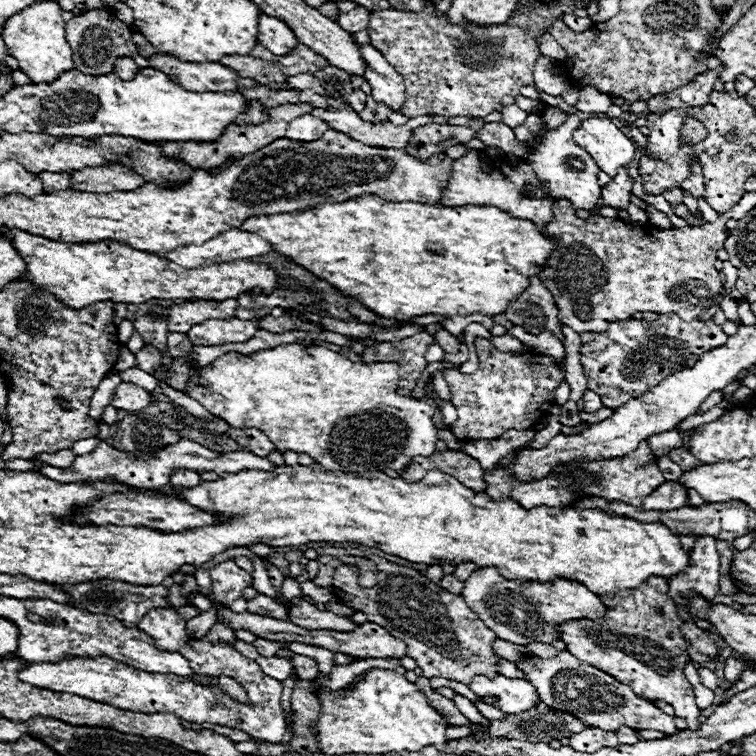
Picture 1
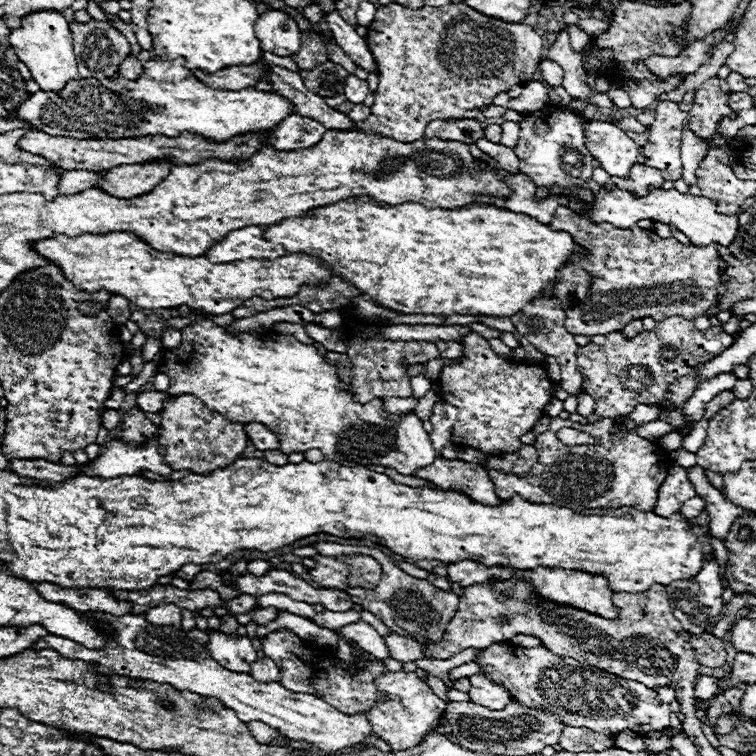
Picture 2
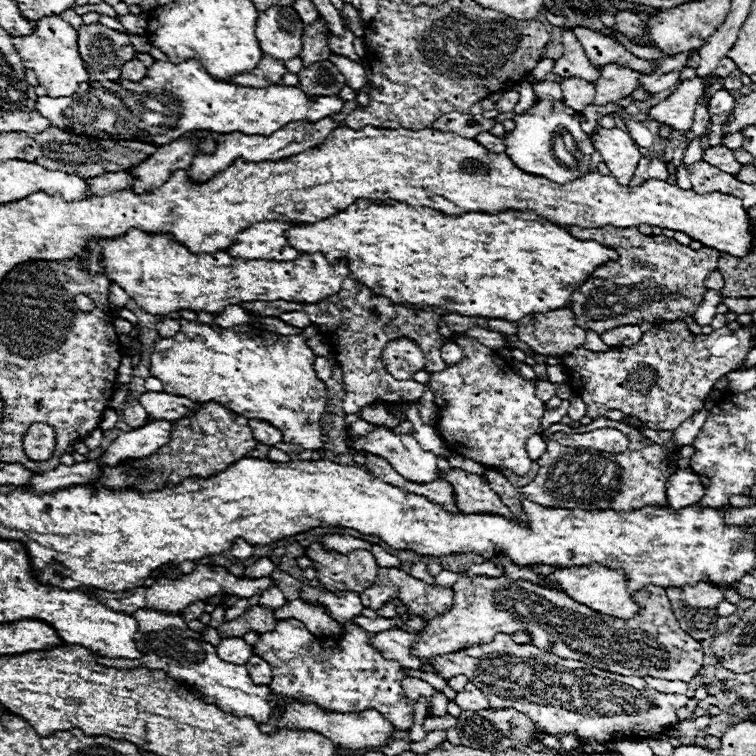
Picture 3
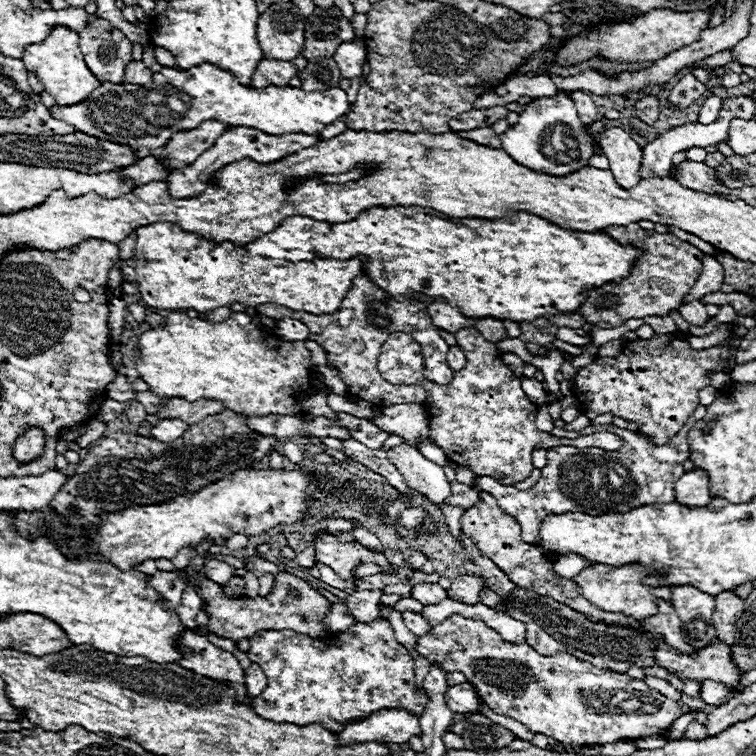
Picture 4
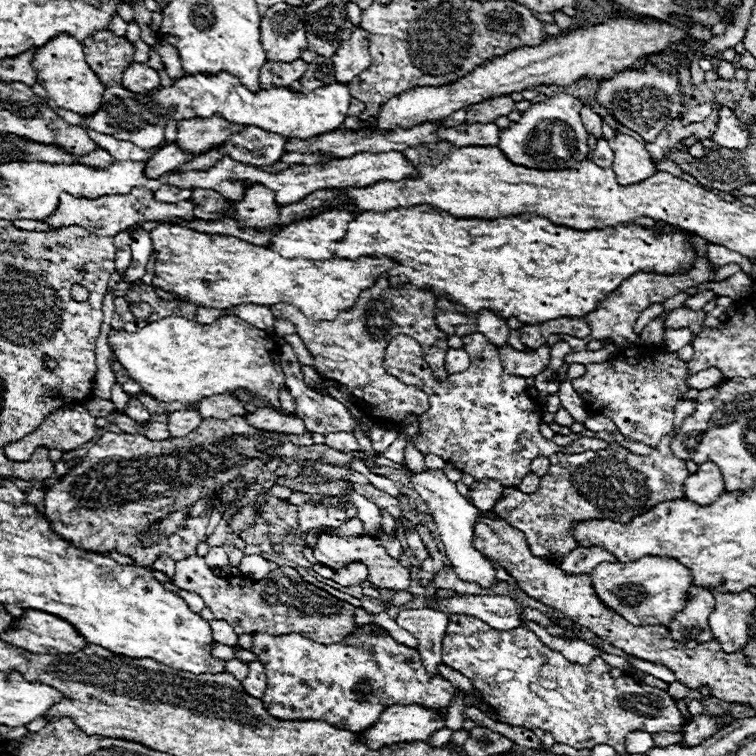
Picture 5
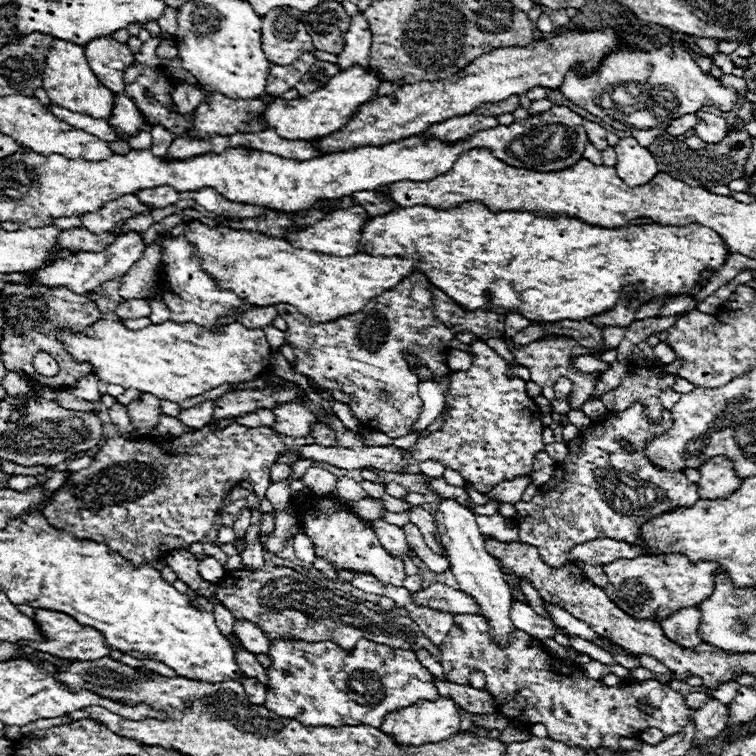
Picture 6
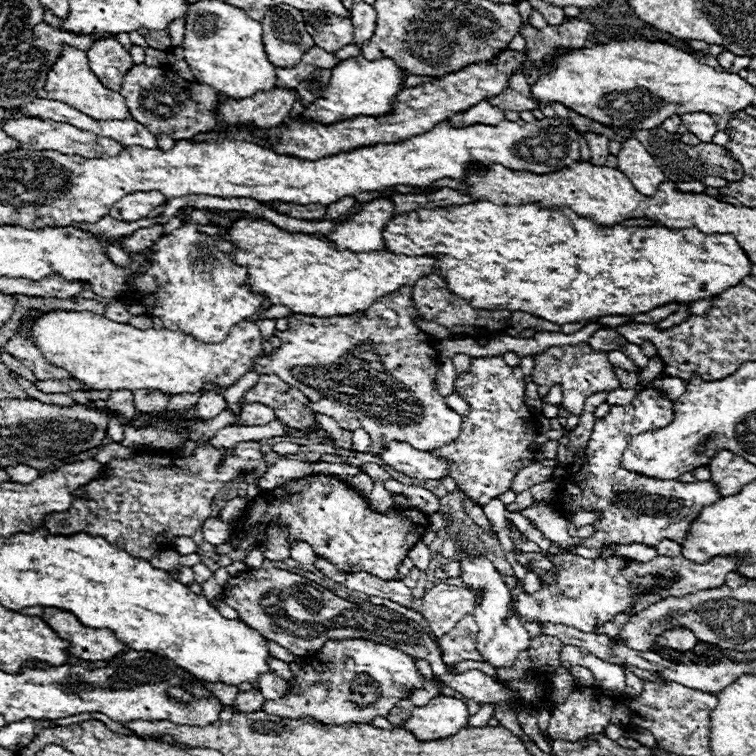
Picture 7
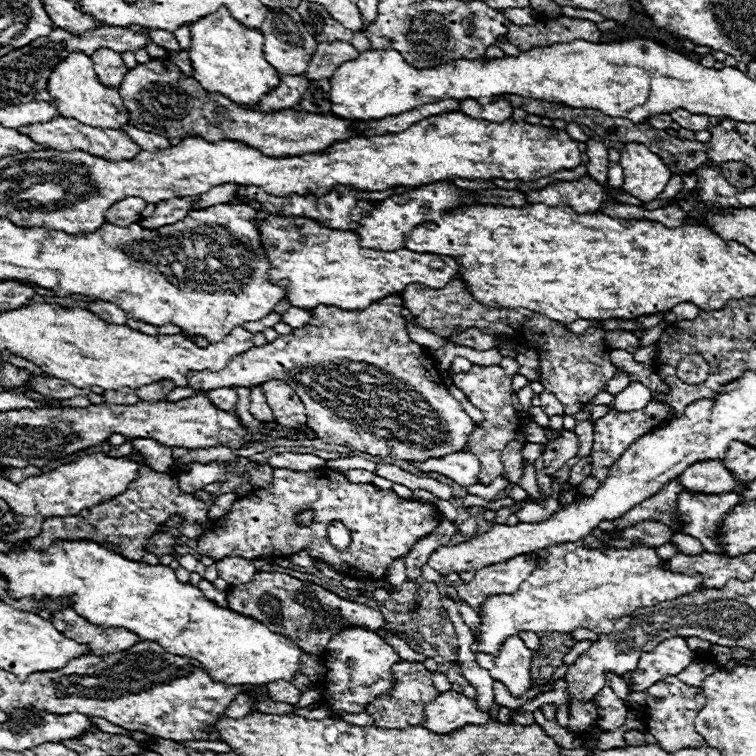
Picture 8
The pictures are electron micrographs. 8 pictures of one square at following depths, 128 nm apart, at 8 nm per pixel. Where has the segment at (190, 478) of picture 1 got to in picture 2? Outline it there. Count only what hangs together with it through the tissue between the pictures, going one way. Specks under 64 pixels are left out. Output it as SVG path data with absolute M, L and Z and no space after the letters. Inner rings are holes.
M157 439L148 440L142 448L130 448L120 440L112 440L84 474L94 478L114 478L124 474L134 476L142 468L160 476L170 476L174 472L158 454Z

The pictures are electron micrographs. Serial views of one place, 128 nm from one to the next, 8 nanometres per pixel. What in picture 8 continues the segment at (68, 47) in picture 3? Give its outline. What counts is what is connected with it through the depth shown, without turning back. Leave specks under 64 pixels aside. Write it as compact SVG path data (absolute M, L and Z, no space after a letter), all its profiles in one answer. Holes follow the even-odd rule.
M72 52L66 60L56 64L54 72L48 78L48 92L52 96L52 102L58 106L60 114L70 116L82 124L90 124L98 128L118 128L120 124L130 120L130 114L122 104L118 90L100 84L90 56L82 52Z

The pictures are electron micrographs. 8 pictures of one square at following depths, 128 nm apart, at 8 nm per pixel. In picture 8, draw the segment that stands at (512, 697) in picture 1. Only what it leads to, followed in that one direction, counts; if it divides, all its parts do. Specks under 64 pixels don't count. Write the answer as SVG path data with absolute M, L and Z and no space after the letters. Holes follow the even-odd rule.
M346 628L330 638L322 660L326 666L322 704L332 708L334 718L342 718L342 714L362 714L366 704L390 694L394 686L392 666L400 662L400 656L378 634L364 628Z

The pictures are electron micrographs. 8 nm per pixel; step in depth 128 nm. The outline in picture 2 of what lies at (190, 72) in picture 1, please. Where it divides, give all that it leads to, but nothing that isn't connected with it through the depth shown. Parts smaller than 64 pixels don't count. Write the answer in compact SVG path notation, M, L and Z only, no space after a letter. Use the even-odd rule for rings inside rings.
M256 62L250 66L222 68L212 74L204 70L194 70L194 74L198 74L198 80L206 80L208 84L214 84L214 88L246 88L262 80L262 66L264 62Z

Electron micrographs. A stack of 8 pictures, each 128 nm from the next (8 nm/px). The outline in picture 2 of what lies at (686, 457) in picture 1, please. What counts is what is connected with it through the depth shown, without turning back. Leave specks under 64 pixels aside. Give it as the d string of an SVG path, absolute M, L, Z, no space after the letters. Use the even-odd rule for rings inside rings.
M698 466L686 468L686 474L688 474L690 482L694 484L696 494L700 494L706 500L706 510L708 510L708 516L710 516L710 534L714 538L724 540L728 530L730 530L730 524L738 516L742 516L744 510L734 506L732 502L726 502L724 496L708 482L702 468L698 468Z

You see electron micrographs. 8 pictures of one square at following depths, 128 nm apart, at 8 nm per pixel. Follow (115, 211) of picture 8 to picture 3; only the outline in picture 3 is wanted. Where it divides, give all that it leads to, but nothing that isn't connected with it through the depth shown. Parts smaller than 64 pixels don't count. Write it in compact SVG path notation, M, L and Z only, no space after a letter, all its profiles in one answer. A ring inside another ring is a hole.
M328 116L326 120L318 120L318 124L310 124L306 120L294 122L294 124L286 124L286 128L280 128L278 132L270 134L270 136L248 136L242 132L234 132L234 134L220 134L216 136L218 140L218 150L214 154L204 154L204 156L196 156L192 166L188 168L188 174L196 180L196 182L206 182L208 178L212 178L216 172L228 168L236 158L242 158L246 162L262 162L262 160L280 160L280 158L288 158L288 156L296 156L304 150L310 150L318 144L322 144L326 140L326 136L330 136L332 130L336 130L338 126L342 126L342 120L334 120Z

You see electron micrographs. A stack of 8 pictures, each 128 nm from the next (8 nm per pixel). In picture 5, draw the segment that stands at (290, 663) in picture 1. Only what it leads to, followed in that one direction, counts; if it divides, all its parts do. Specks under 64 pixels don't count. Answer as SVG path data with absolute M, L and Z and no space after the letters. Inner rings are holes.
M252 662L250 664L248 676L242 680L242 686L244 686L244 690L250 696L260 698L264 694L264 690L266 690L266 676L264 676L264 666L260 662Z

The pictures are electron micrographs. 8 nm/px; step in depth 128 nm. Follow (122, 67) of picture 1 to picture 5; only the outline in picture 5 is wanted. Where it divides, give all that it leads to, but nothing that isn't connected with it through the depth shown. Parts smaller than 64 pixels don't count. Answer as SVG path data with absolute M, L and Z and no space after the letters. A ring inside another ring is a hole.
M134 62L134 64L130 64L130 68L126 68L122 86L126 86L132 92L146 94L146 92L160 86L160 78L158 78L158 72L154 68L148 68L146 64Z

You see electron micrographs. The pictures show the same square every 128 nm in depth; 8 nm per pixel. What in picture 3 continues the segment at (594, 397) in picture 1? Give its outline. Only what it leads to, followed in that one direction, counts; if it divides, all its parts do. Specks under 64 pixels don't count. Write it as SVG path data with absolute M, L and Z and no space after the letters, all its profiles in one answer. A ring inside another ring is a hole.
M574 396L572 400L570 400L570 408L568 408L568 416L572 418L572 420L582 420L584 416L586 416L586 404L582 402L582 398L578 398L578 396Z

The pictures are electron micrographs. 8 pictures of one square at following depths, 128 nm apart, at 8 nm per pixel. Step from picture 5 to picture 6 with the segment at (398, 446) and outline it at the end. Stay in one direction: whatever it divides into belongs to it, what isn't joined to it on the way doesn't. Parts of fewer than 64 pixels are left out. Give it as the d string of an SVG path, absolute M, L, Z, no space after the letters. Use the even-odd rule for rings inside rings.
M438 378L432 382L422 382L420 384L420 398L422 398L422 414L420 420L414 424L410 432L420 432L426 430L444 410L444 392L446 392L446 378Z

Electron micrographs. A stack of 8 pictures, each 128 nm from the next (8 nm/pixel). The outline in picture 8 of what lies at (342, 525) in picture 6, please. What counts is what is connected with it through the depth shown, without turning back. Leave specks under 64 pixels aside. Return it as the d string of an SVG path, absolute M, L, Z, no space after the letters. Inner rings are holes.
M332 468L316 470L286 470L274 472L274 480L264 488L256 488L248 496L240 498L228 516L214 522L214 528L200 536L198 552L222 560L226 556L240 558L264 558L282 556L288 558L300 550L306 550L312 558L332 564L348 578L382 580L388 566L410 552L410 548L432 530L438 528L442 516L430 502L402 500L392 490L378 490L374 484L352 484L344 474ZM300 510L312 512L312 524L300 526L296 514ZM342 522L350 530L350 546L336 550L328 544L328 524Z

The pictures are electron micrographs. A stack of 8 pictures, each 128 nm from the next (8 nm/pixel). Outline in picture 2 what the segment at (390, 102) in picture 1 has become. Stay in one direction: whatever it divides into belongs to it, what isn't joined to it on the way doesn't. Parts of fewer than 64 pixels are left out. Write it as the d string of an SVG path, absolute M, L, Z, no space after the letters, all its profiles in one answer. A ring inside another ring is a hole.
M330 12L326 14L326 22L328 22L328 28L332 30L334 38L336 38L336 44L354 60L356 66L360 66L362 70L366 72L372 72L372 74L378 74L376 70L376 62L374 62L374 56L366 44L364 38L360 38L356 34L356 30L342 20L342 16L338 12Z

